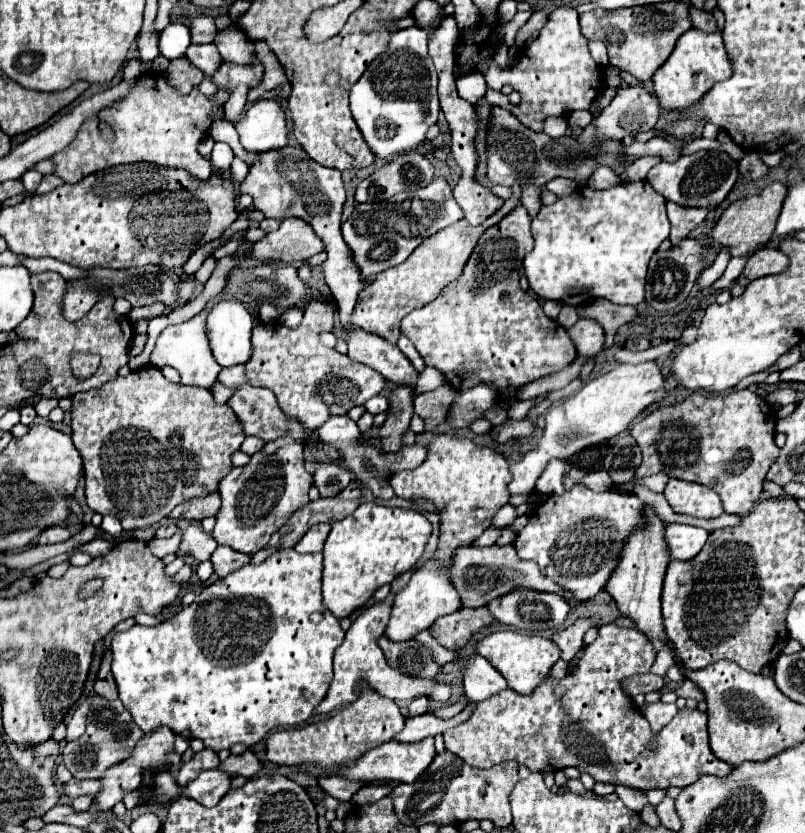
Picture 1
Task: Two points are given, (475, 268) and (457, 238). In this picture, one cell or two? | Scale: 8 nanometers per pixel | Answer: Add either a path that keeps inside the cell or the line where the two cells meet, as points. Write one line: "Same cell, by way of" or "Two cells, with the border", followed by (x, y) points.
Two cells, with the border (452, 283), (460, 278), (465, 264), (477, 245), (478, 239), (485, 231)

